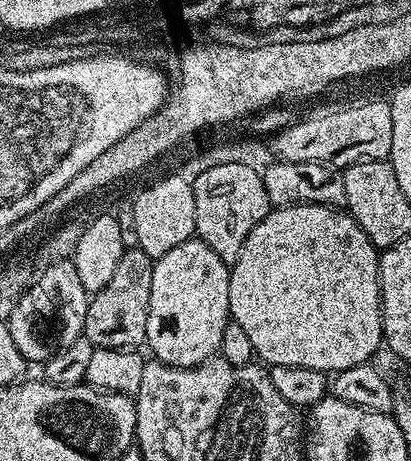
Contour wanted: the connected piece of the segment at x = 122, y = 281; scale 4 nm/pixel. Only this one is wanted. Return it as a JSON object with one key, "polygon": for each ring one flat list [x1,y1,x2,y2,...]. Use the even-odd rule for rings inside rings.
{"polygon":[[139,246,123,249,120,261,116,264,112,280,97,290,88,304,88,312,84,316,84,336,99,350,129,350,145,343,148,332,148,300,152,300,152,272,155,259,145,254]]}

